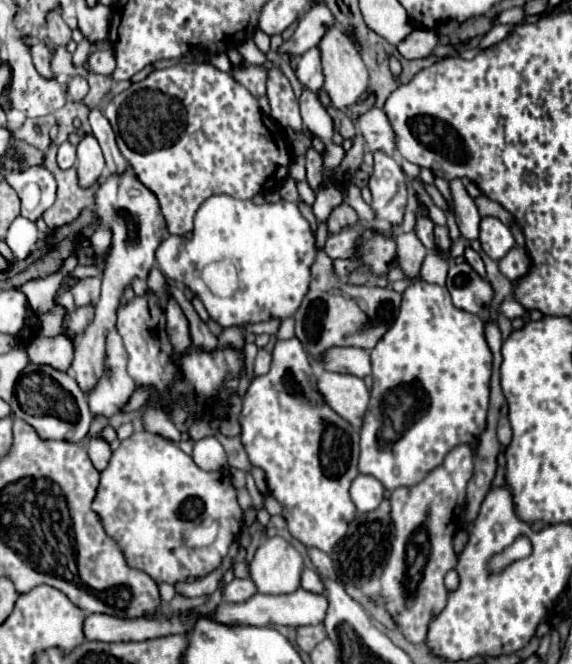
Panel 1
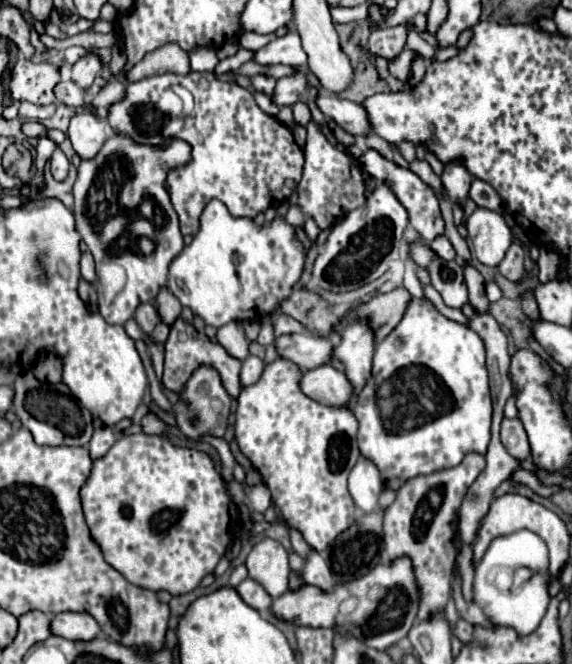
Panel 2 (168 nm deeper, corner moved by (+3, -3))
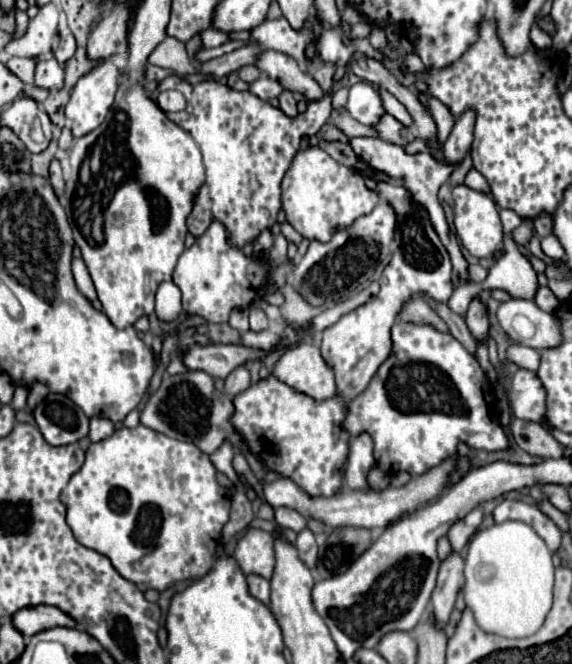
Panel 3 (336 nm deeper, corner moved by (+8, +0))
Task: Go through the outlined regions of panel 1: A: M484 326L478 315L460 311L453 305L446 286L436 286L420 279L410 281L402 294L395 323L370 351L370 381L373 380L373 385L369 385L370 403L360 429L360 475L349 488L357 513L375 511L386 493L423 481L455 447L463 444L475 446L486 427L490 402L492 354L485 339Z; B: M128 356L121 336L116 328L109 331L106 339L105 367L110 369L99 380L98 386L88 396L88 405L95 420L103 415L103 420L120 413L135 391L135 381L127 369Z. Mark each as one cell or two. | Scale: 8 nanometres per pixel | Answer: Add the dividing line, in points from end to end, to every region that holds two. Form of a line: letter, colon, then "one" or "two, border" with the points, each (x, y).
A: two, border (360, 474), (374, 476), (387, 492)
B: one

